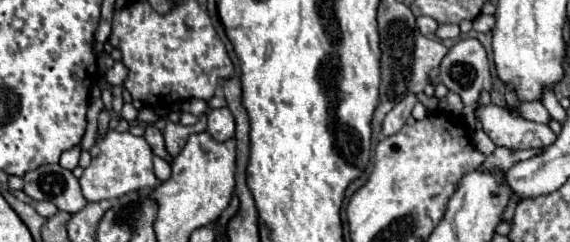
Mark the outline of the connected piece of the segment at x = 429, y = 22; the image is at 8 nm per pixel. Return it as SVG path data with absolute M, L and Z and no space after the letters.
M418 17L418 19L416 19L416 27L418 27L418 31L420 31L422 35L430 35L430 33L436 31L438 23L436 23L434 19L430 19L430 17Z

